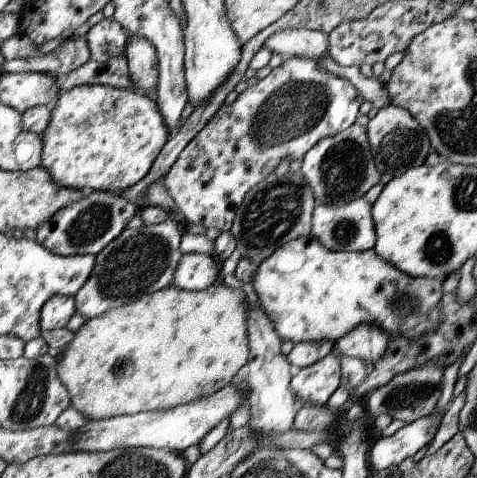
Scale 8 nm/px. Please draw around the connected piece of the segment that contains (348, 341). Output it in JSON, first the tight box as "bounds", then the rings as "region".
{"bounds":[335,325,390,371],"region":[[[359,325],[350,333],[346,333],[340,341],[336,341],[335,347],[346,356],[365,361],[370,371],[374,369],[376,361],[384,357],[389,336],[390,333],[382,331],[378,325]]]}

